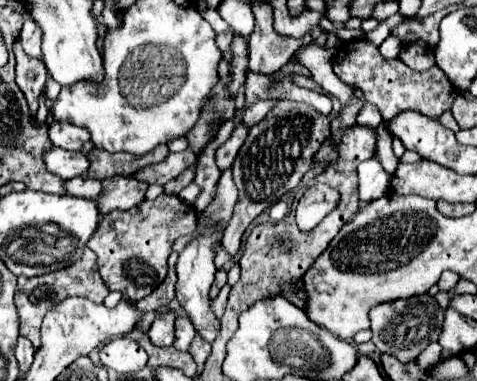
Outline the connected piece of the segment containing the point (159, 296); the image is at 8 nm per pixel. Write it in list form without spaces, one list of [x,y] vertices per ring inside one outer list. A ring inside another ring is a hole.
[[[172,252],[170,260],[168,260],[168,278],[164,278],[164,282],[148,298],[142,298],[140,302],[136,302],[136,306],[140,306],[140,310],[154,312],[162,304],[168,304],[170,300],[174,300],[174,294],[176,294],[176,290],[174,290],[174,286],[176,286],[176,270],[174,270],[176,258],[178,258],[178,254]]]

